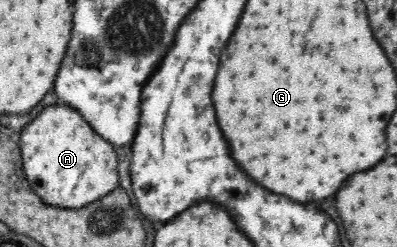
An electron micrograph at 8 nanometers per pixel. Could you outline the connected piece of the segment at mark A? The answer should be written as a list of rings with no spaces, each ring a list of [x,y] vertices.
[[[52,103],[42,108],[20,132],[21,163],[29,185],[45,203],[66,208],[78,208],[102,198],[118,183],[118,154],[114,143],[104,140],[94,131],[93,125],[73,105]]]

